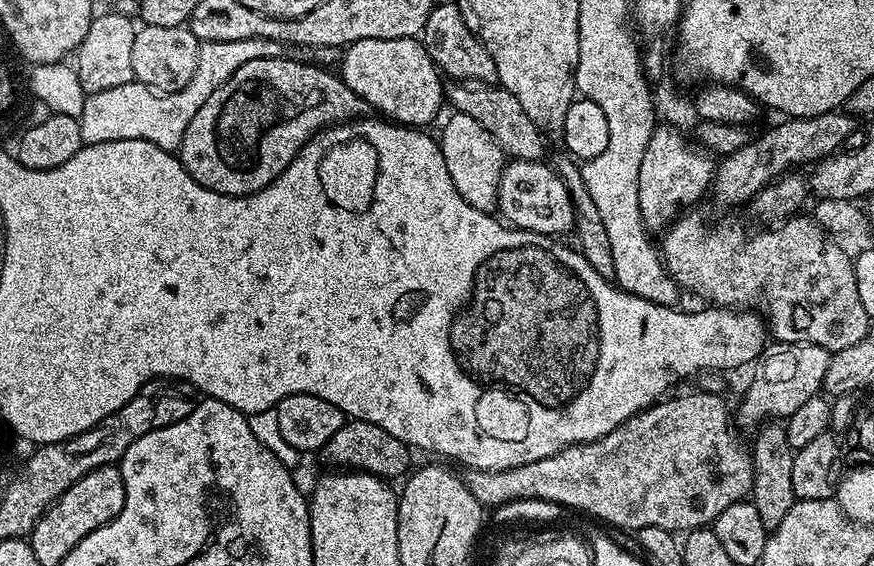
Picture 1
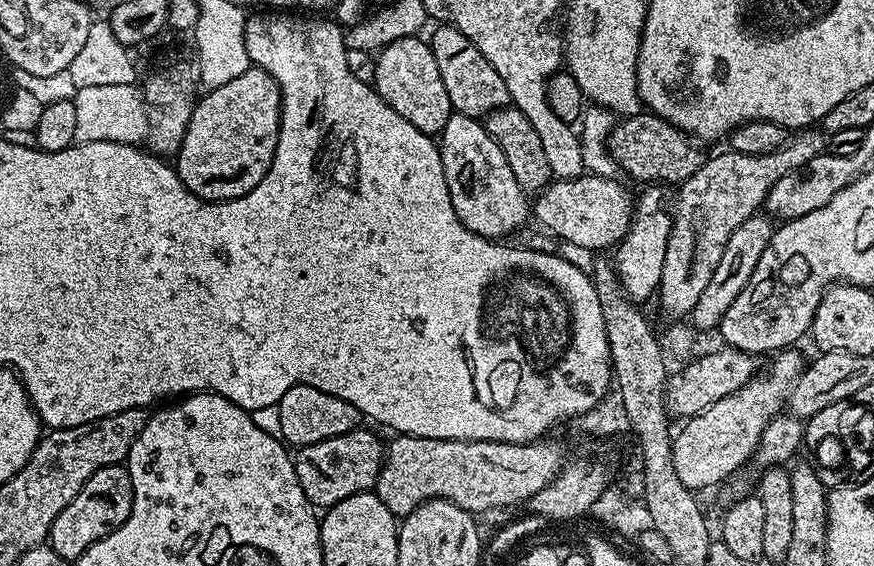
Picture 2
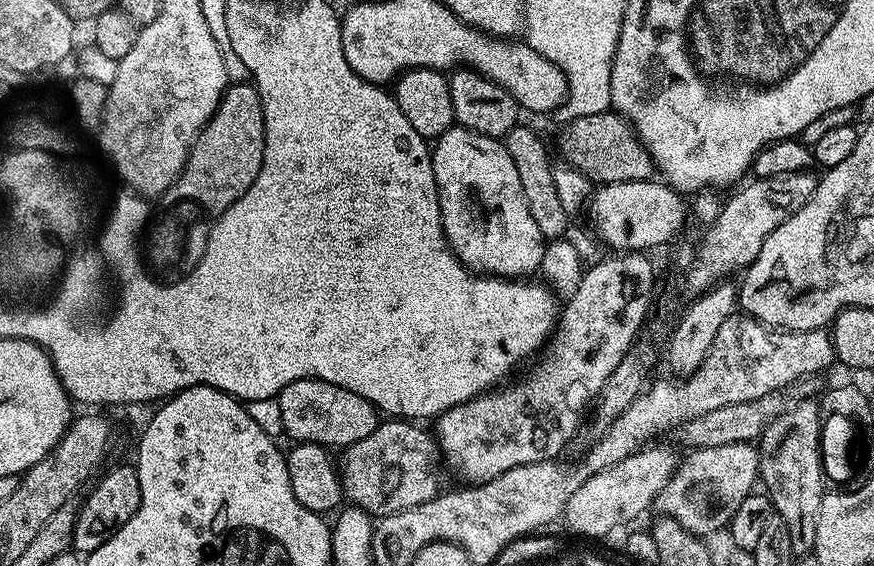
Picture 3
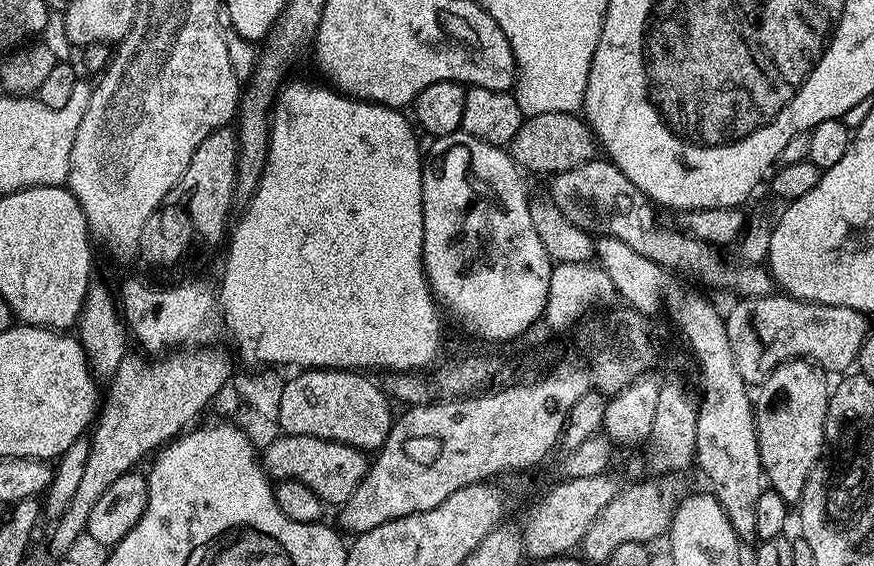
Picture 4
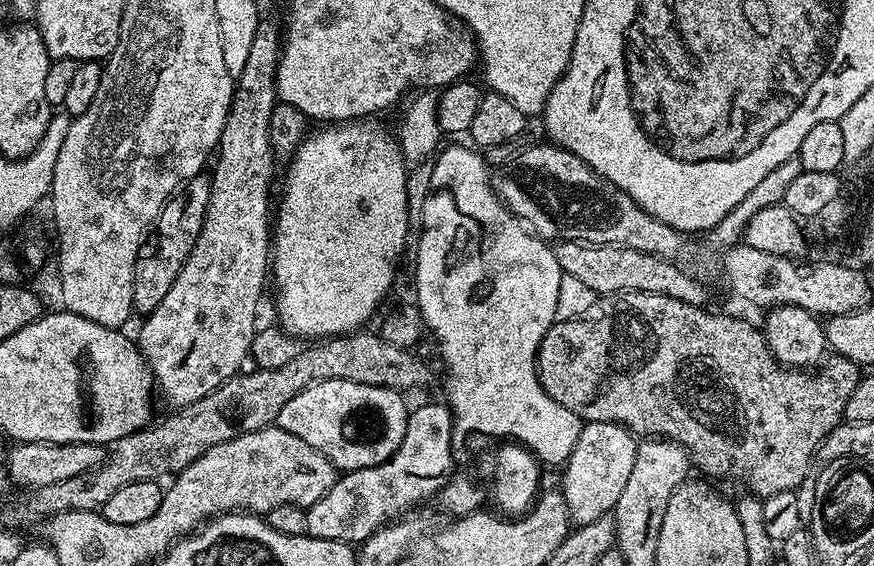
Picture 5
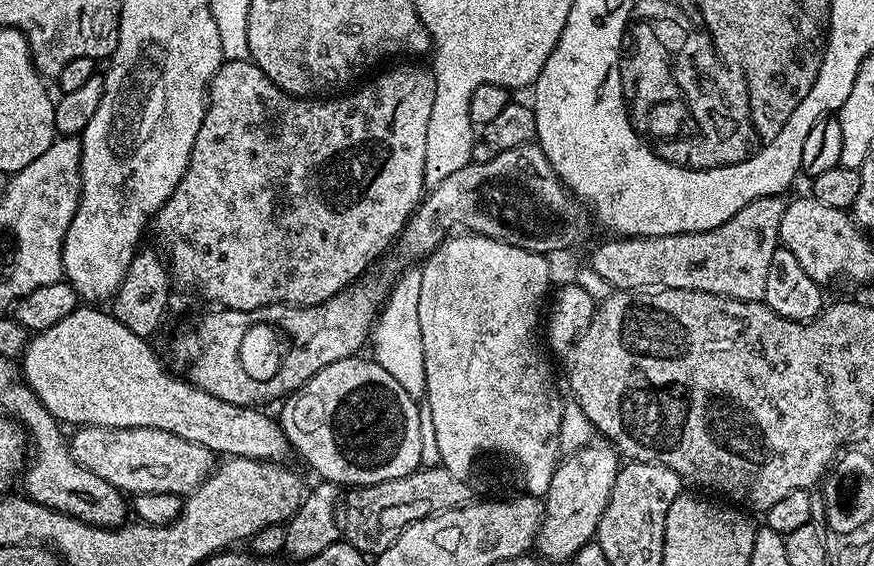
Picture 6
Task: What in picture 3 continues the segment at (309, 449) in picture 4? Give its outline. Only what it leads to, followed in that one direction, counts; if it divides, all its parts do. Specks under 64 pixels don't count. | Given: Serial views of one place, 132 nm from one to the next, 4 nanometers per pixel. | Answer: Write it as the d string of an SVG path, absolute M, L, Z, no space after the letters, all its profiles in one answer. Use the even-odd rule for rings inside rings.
M388 418L377 423L373 432L366 434L366 438L343 449L344 461L340 460L338 464L343 499L349 505L362 509L373 518L383 518L398 514L402 510L410 510L414 506L422 506L422 502L430 502L436 496L441 495L442 457L440 447L436 445L435 435L429 429L427 432L424 428L427 427L403 418Z

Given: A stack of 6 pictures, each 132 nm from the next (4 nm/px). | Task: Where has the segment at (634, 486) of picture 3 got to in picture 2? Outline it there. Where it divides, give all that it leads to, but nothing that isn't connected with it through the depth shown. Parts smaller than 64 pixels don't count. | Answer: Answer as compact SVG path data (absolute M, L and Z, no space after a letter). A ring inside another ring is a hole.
M795 347L775 353L772 365L752 377L744 388L718 398L696 416L687 417L672 437L674 470L688 489L712 488L732 476L744 463L756 455L762 432L774 417L780 415L792 392L792 383L804 373L806 360L796 353Z

